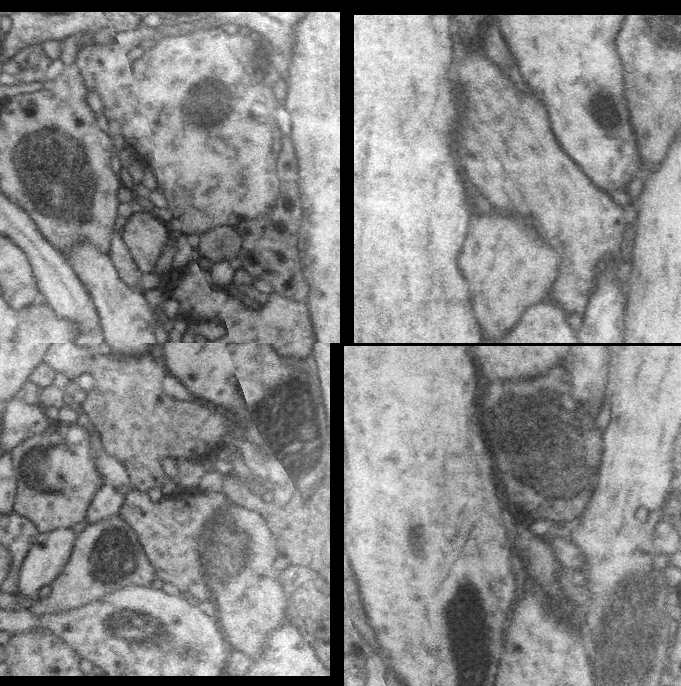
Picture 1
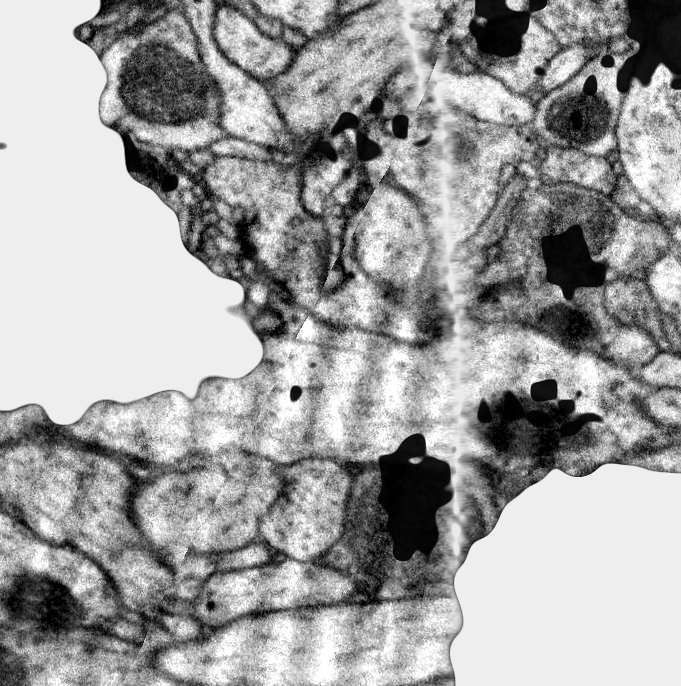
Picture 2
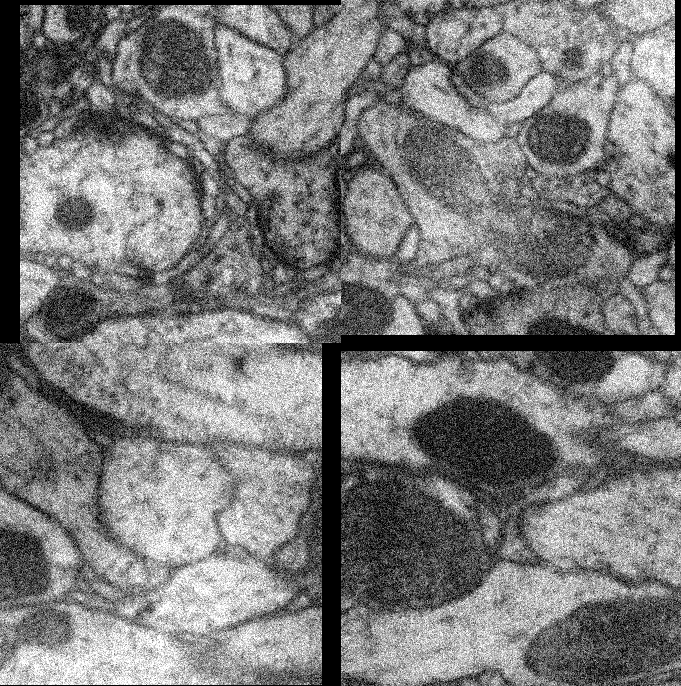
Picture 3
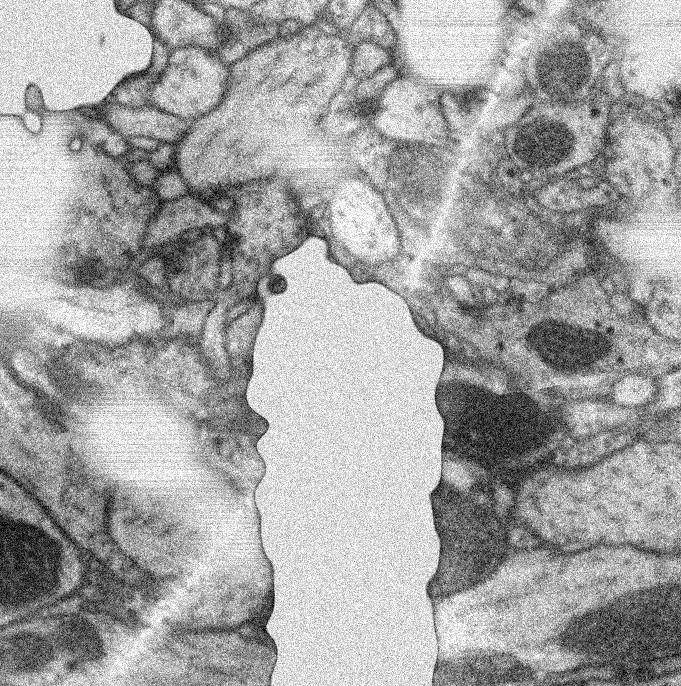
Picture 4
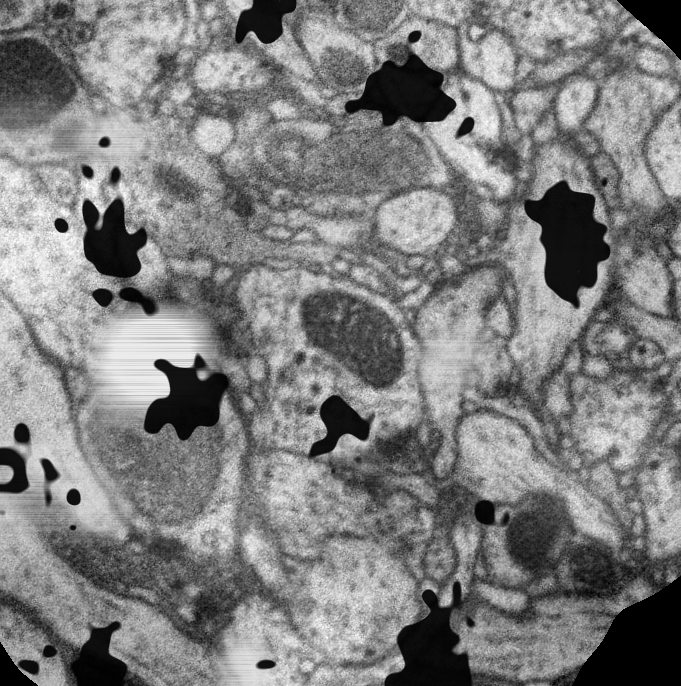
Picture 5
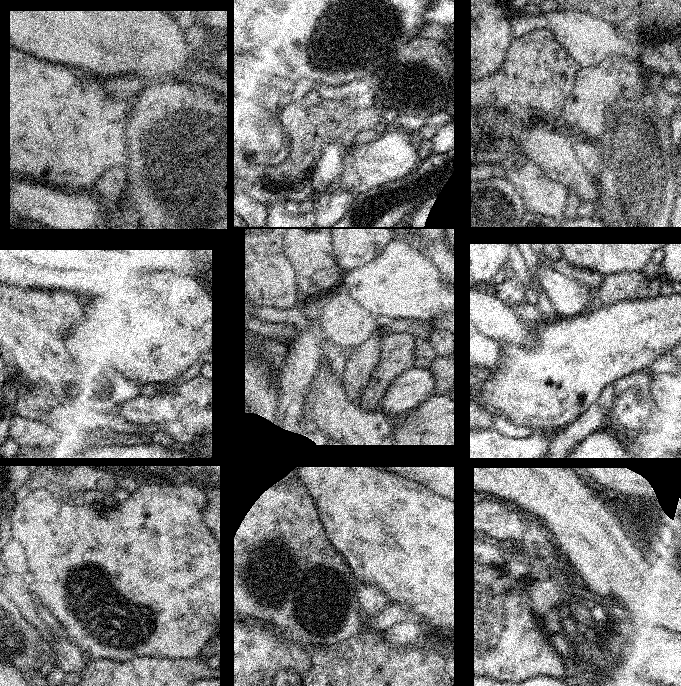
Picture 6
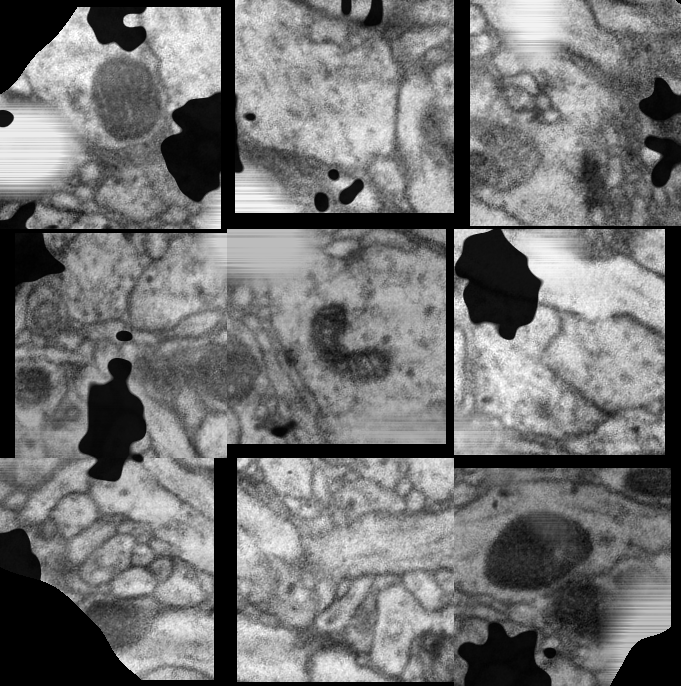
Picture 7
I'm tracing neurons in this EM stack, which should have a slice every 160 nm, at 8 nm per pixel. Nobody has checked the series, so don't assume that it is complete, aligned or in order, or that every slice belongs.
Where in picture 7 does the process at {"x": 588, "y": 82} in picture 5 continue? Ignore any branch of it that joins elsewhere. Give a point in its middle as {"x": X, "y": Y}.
{"x": 135, "y": 581}

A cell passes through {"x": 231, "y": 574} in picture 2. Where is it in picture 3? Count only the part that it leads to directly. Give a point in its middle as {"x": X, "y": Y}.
{"x": 204, "y": 599}

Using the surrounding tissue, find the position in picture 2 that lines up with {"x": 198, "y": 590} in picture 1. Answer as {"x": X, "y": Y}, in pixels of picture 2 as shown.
{"x": 621, "y": 198}

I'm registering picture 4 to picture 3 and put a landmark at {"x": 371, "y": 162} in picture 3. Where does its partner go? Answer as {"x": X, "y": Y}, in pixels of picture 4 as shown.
{"x": 359, "y": 180}

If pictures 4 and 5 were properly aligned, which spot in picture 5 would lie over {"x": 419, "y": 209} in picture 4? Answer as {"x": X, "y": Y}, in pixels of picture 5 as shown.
{"x": 378, "y": 174}

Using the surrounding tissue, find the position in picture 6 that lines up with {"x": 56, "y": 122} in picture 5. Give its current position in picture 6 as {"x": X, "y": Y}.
{"x": 298, "y": 584}

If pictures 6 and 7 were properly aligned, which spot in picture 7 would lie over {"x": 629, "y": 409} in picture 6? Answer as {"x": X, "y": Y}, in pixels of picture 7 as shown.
{"x": 356, "y": 614}

